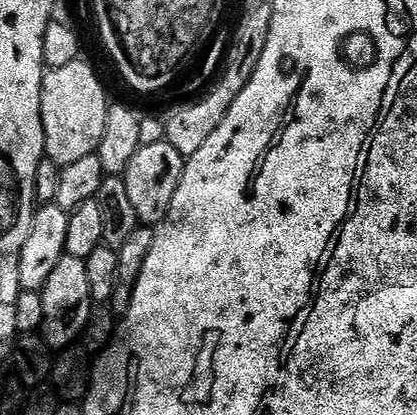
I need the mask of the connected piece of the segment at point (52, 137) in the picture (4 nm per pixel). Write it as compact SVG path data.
M78 60L67 68L46 69L41 85L41 119L45 137L45 157L60 168L75 164L82 156L97 153L103 140L103 128L107 124L107 112L111 99L105 95L101 78L85 63Z

